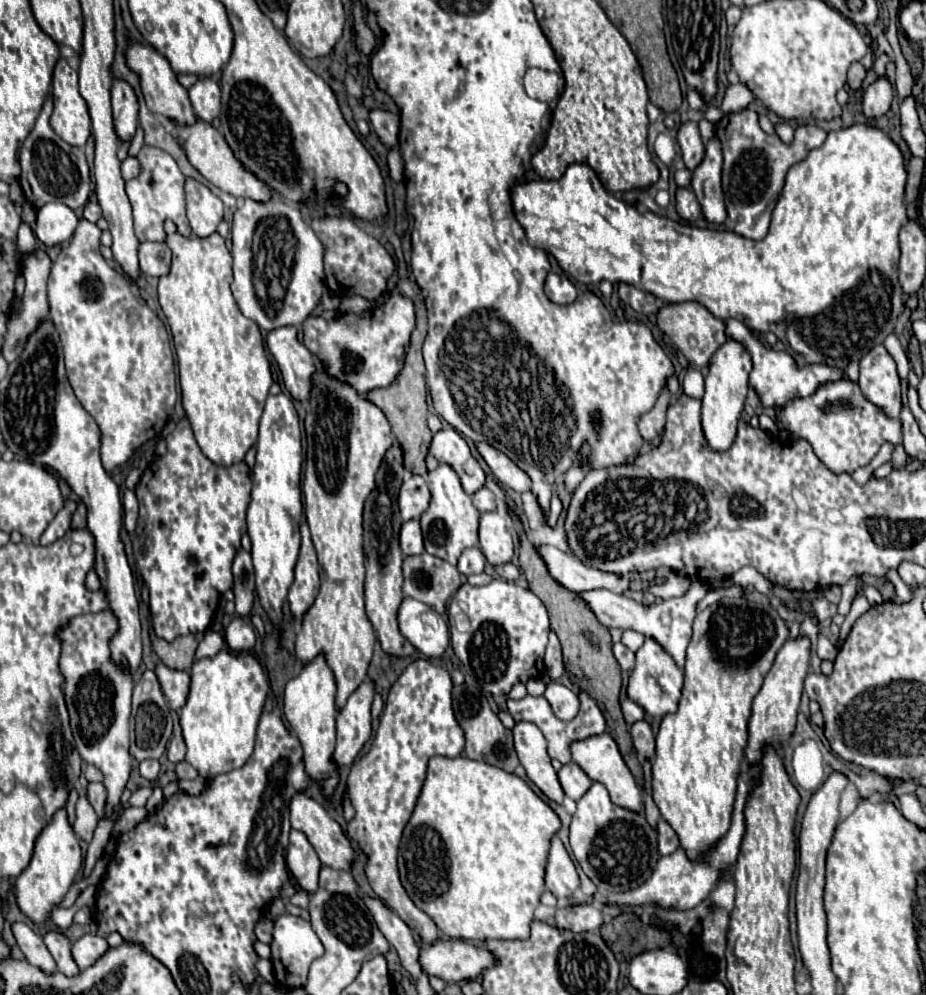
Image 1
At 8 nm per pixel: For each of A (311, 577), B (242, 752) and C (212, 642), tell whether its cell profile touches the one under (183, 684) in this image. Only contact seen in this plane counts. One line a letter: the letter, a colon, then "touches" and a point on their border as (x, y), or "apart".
A: apart
B: touches (188, 691)
C: apart

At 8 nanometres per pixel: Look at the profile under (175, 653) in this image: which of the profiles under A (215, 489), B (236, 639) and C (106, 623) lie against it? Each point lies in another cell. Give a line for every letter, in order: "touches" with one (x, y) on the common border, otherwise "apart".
A: touches (165, 639)
B: apart
C: apart

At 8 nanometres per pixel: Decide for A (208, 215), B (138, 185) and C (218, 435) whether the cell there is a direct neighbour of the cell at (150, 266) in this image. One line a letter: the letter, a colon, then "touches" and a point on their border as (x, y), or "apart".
A: apart
B: touches (152, 241)
C: touches (170, 259)

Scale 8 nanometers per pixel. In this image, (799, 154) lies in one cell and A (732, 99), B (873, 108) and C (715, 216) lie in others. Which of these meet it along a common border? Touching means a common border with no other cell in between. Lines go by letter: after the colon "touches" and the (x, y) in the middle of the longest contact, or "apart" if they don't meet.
A: touches (736, 111)
B: apart
C: touches (720, 176)

